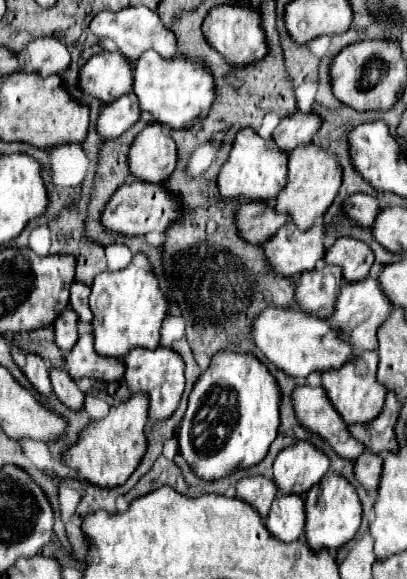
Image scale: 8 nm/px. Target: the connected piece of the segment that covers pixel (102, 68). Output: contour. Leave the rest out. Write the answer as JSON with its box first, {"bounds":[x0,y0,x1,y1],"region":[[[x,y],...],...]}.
{"bounds":[80,52,134,104],"region":[[[102,52],[92,56],[80,70],[80,88],[104,104],[128,94],[134,86],[134,66],[122,52]]]}

